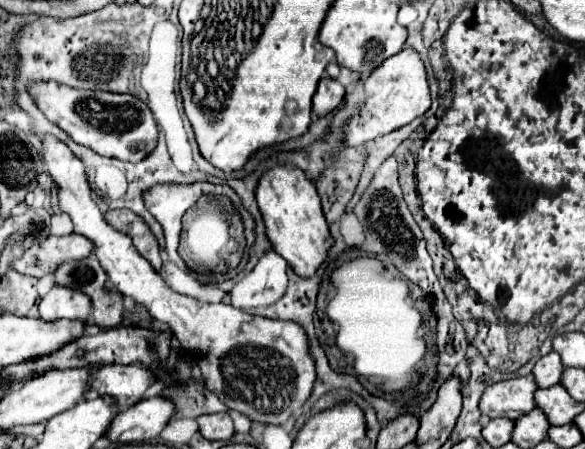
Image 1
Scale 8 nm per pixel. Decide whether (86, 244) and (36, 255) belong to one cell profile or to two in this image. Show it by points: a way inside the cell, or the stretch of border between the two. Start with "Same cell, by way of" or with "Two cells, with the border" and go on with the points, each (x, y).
Same cell, by way of (61, 255)

